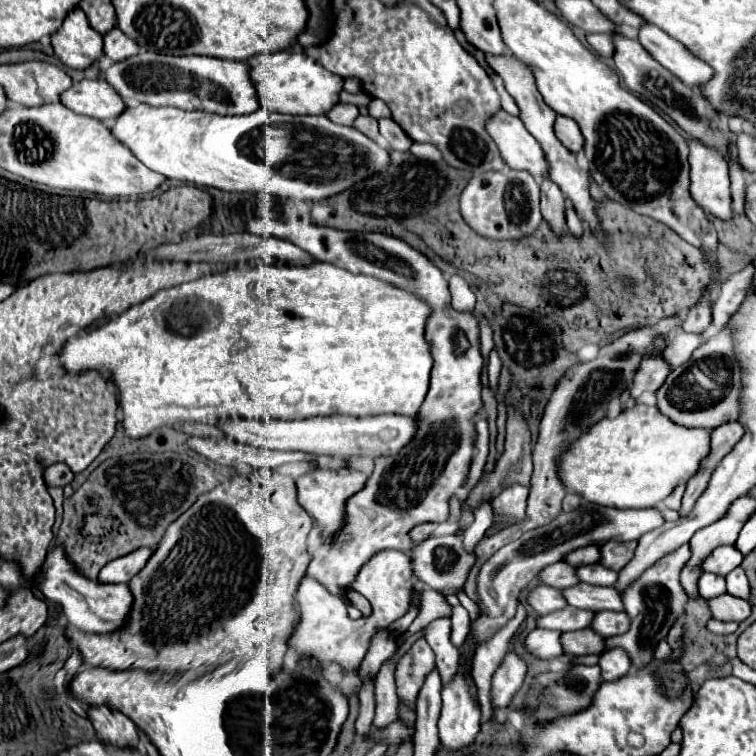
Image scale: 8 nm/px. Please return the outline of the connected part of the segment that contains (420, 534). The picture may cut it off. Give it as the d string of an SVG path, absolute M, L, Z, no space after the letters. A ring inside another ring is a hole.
M425 523L417 525L410 532L411 539L415 543L420 543L423 540L433 536L437 526L438 525L436 523Z

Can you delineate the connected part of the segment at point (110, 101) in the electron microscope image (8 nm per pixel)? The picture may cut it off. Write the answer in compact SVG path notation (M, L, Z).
M81 80L73 82L71 88L61 92L61 104L77 114L85 114L97 118L101 122L113 120L121 108L125 108L123 100L117 98L117 92L105 84L105 80Z

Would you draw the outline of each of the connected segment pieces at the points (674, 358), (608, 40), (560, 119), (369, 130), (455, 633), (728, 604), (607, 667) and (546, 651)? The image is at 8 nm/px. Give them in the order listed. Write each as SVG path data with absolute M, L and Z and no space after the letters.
M677 332L673 338L671 338L671 342L669 342L669 346L665 348L665 362L669 364L669 368L673 370L673 368L677 368L677 366L681 366L681 364L685 364L687 360L689 360L689 356L693 354L693 350L699 346L699 344L703 344L703 336L693 336L693 334L687 334L687 332Z
M587 34L587 42L599 56L613 56L613 38L609 34Z
M557 116L557 120L555 120L555 136L571 152L579 152L583 148L583 134L581 134L579 126L567 116Z
M365 114L365 116L357 116L355 118L355 122L353 122L353 126L359 130L359 132L365 132L365 136L367 138L377 138L379 136L379 128L377 128L377 120L373 118L373 116L369 116L369 114Z
M455 606L451 614L451 642L463 644L469 634L469 614L463 606Z
M723 594L717 598L709 600L711 612L715 620L733 620L733 622L743 622L751 614L751 604L749 600L741 600L731 594Z
M611 648L601 654L599 666L603 680L617 680L631 670L631 660L623 648Z
M537 628L537 630L529 632L525 646L531 654L535 654L539 658L547 658L547 660L565 654L563 646L561 646L561 632L557 632L557 630Z

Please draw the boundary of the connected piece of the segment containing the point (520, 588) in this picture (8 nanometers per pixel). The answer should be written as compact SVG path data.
M583 502L577 510L569 514L559 514L551 524L525 532L519 540L513 540L505 548L501 548L491 560L487 560L479 572L479 598L483 610L479 618L471 624L475 644L491 638L503 624L507 624L515 616L519 596L529 588L533 580L537 580L539 572L555 562L561 562L569 552L589 546L589 544L605 544L607 540L629 542L639 540L645 532L661 526L665 520L657 508L647 510L617 510L605 508L599 504Z

